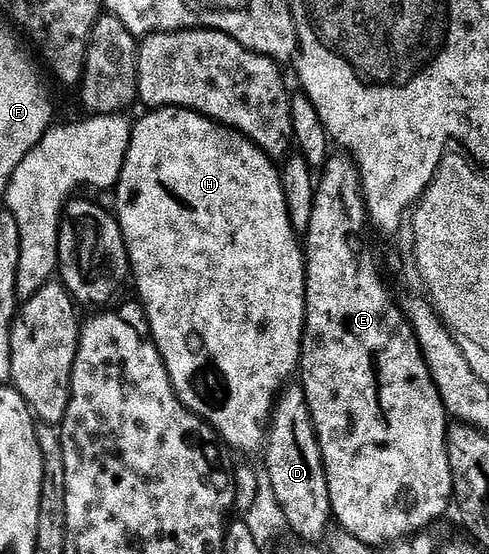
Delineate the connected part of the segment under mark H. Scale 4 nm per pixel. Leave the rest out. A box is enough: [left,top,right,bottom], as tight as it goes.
[114,106,305,450]

